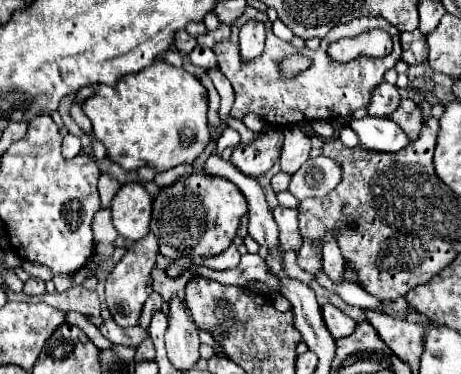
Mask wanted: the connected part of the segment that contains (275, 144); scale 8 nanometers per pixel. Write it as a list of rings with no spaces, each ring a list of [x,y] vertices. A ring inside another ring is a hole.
[[[265,127],[257,139],[251,143],[241,143],[231,155],[231,163],[249,177],[259,177],[267,173],[279,159],[283,147],[283,137],[277,129]]]

